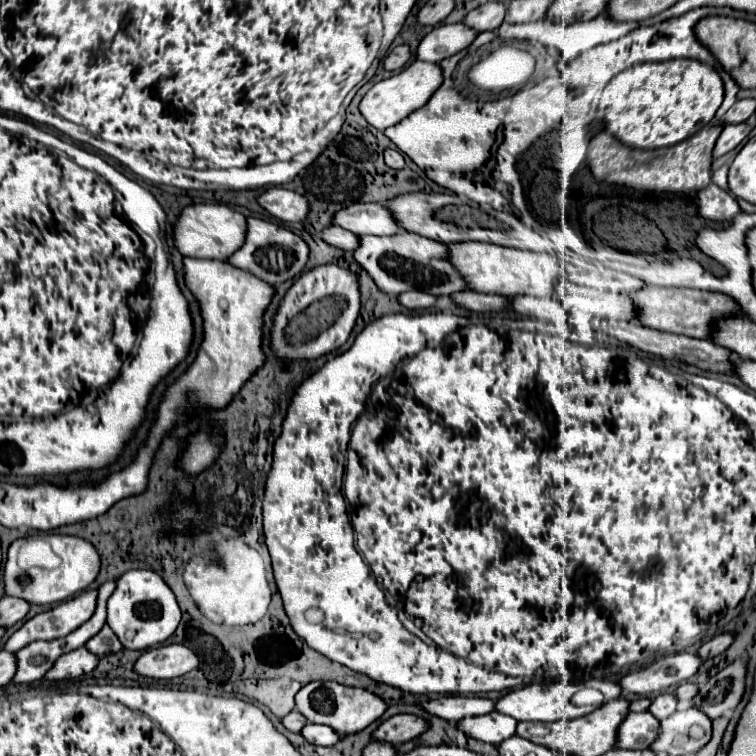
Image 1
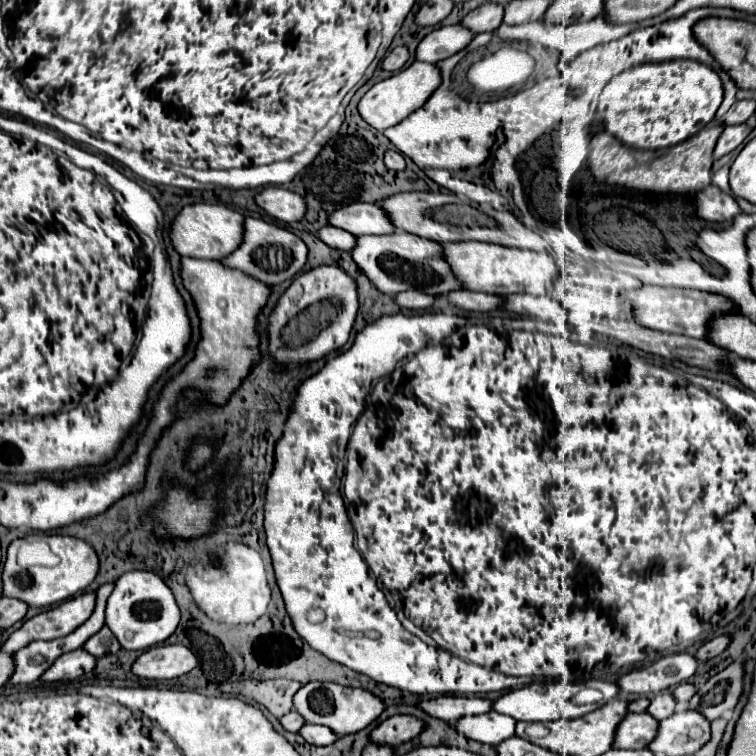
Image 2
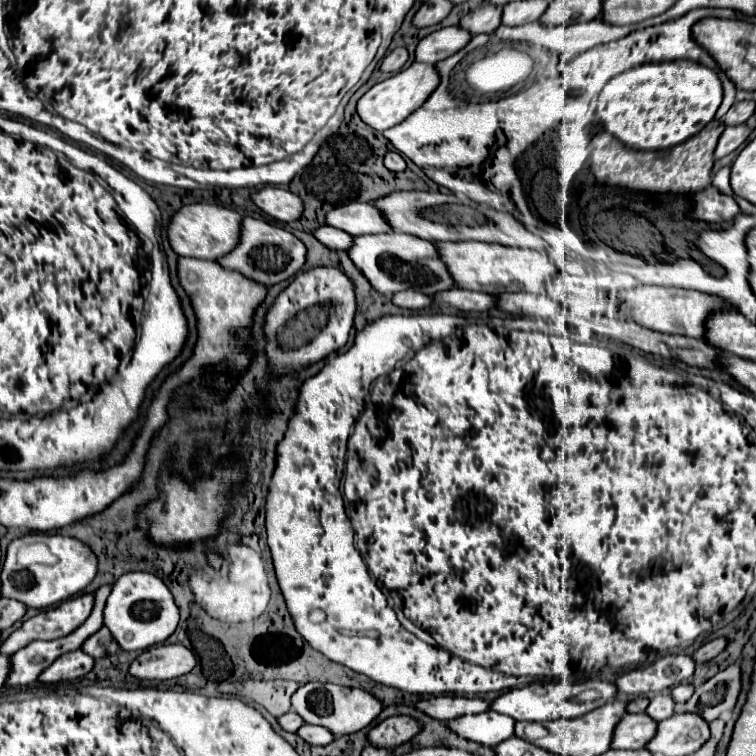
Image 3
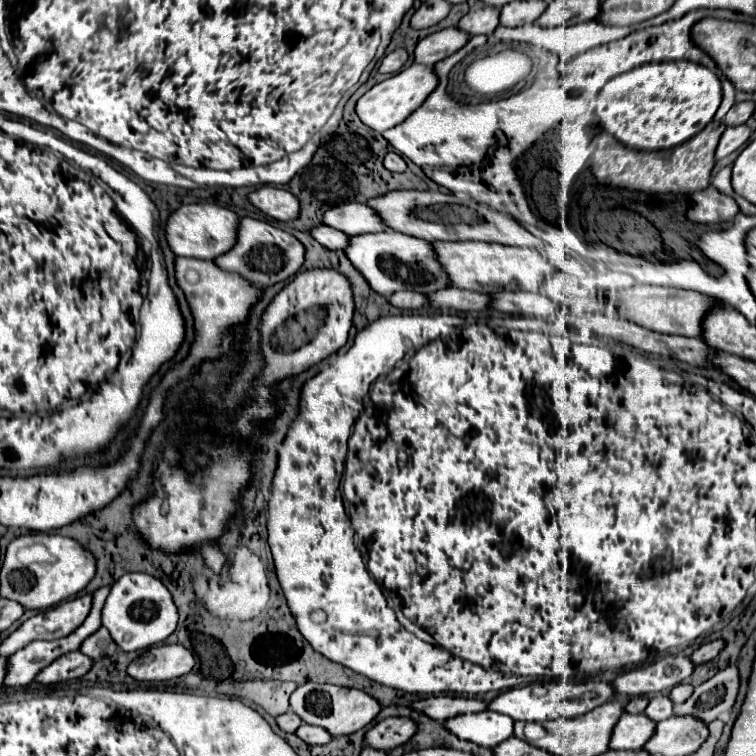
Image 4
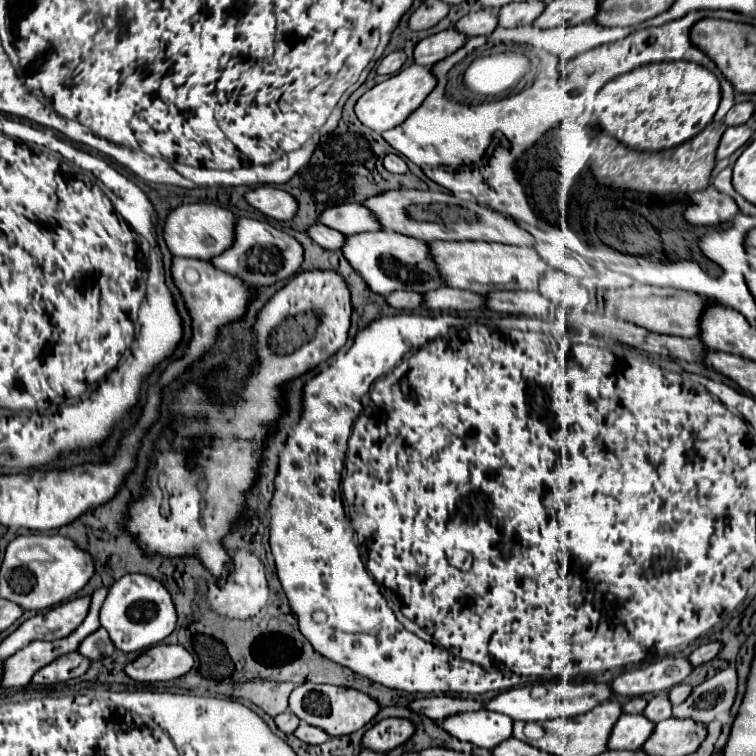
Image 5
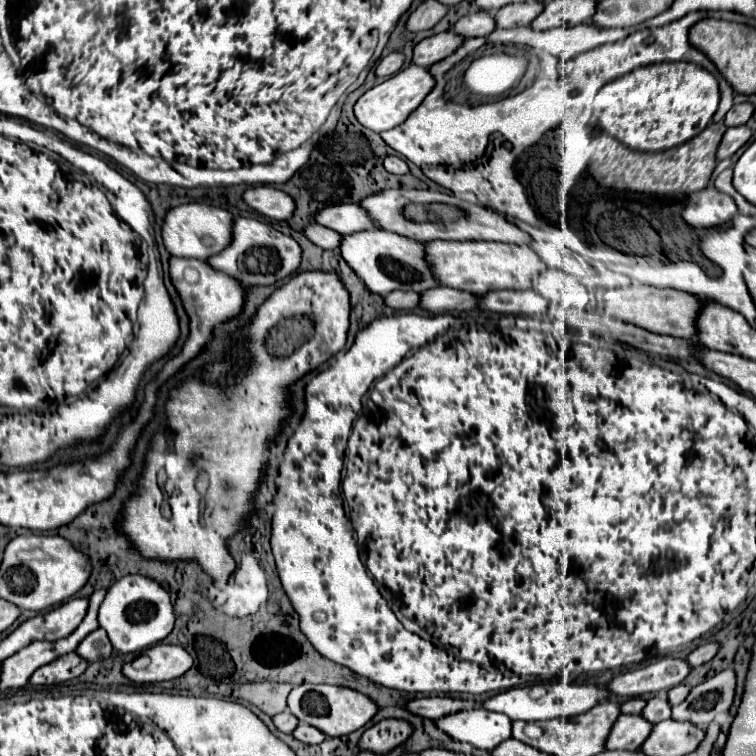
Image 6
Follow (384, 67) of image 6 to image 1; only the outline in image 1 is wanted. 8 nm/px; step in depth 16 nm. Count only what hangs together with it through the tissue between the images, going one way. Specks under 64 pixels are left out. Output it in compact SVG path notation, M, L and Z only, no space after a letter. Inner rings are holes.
M396 46L386 58L384 58L384 70L400 70L410 58L408 46Z

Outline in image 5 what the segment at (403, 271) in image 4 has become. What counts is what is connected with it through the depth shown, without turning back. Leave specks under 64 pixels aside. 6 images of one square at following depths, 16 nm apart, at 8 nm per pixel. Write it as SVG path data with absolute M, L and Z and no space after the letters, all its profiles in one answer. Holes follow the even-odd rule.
M360 232L344 238L344 248L340 248L348 264L362 276L362 280L372 288L372 292L388 296L394 290L414 290L428 292L440 288L436 266L428 260L428 246L422 240L414 240L396 232Z

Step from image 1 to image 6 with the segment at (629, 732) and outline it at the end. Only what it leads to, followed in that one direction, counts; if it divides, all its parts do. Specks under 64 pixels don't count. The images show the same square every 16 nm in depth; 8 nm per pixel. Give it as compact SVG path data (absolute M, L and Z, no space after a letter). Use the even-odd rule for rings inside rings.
M622 714L608 734L608 742L604 744L606 750L638 750L640 744L648 738L652 724L642 716L628 716Z

